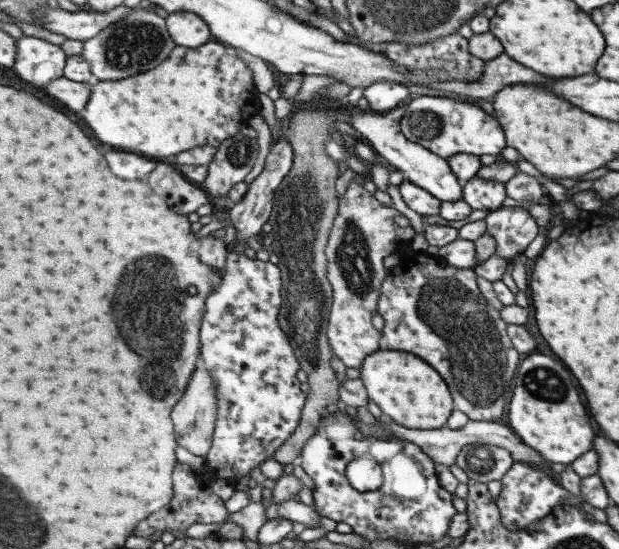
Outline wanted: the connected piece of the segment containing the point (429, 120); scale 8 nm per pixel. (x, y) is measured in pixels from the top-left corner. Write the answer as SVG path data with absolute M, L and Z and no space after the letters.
M424 95L410 99L408 104L402 106L399 132L408 141L421 145L445 160L455 153L498 156L507 146L502 128L496 118L472 103L443 97Z

